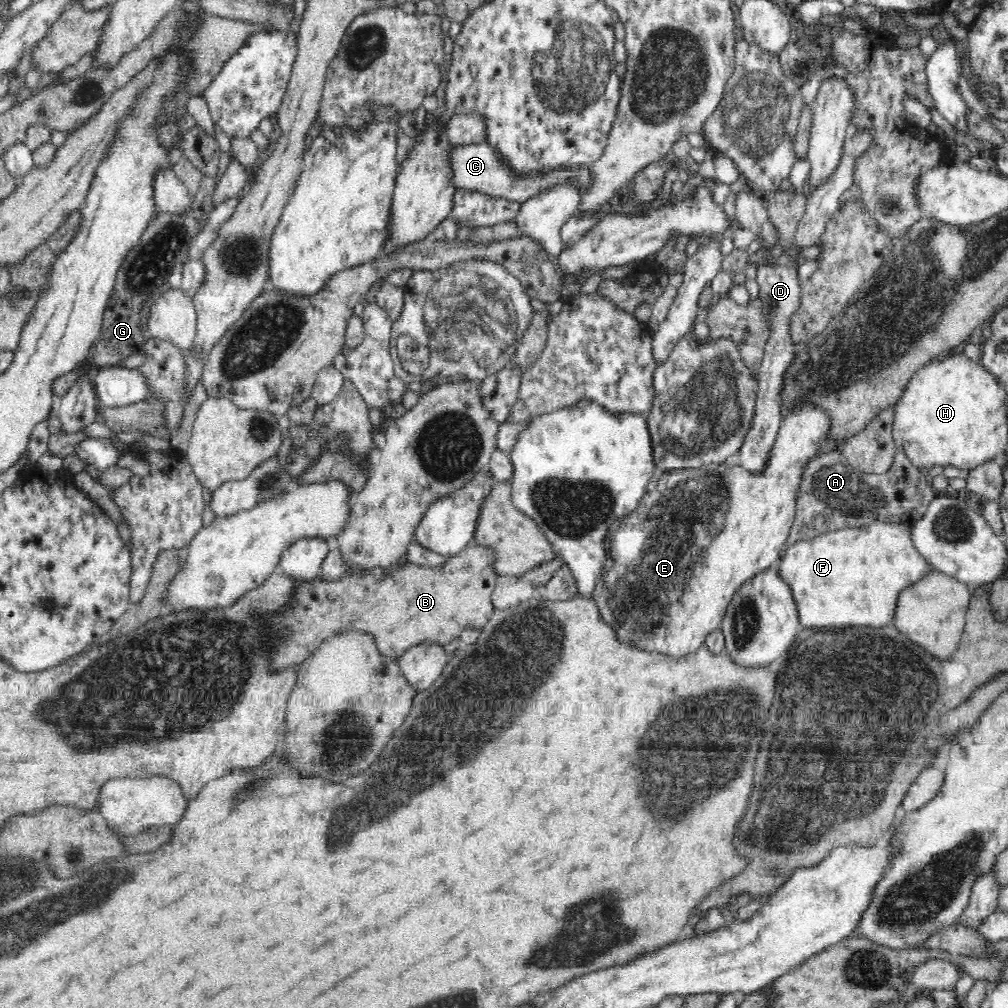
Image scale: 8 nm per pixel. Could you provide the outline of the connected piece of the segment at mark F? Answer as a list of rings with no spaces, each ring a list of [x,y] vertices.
[[[872,522],[855,529],[840,529],[822,534],[813,539],[790,544],[780,562],[780,575],[790,585],[801,627],[873,627],[892,624],[898,597],[908,586],[931,573],[934,568],[920,553],[912,539],[911,523]]]

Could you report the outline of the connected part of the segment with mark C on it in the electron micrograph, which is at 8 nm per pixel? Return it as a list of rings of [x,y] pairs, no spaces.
[[[482,142],[482,144],[460,145],[452,152],[452,179],[456,188],[478,189],[494,197],[508,199],[514,203],[524,203],[529,198],[538,196],[554,189],[556,185],[575,186],[580,197],[586,193],[594,182],[590,164],[580,165],[560,165],[542,171],[532,171],[531,173],[520,173],[510,165],[501,155],[501,152],[492,143]]]

